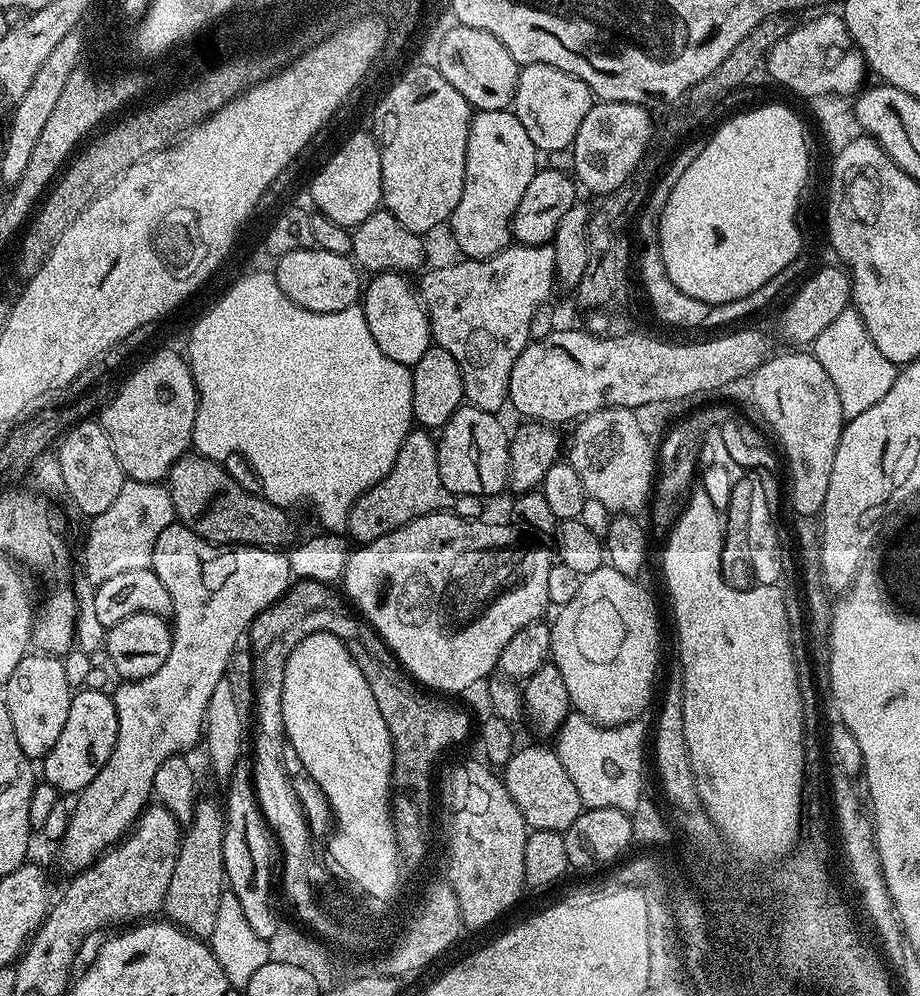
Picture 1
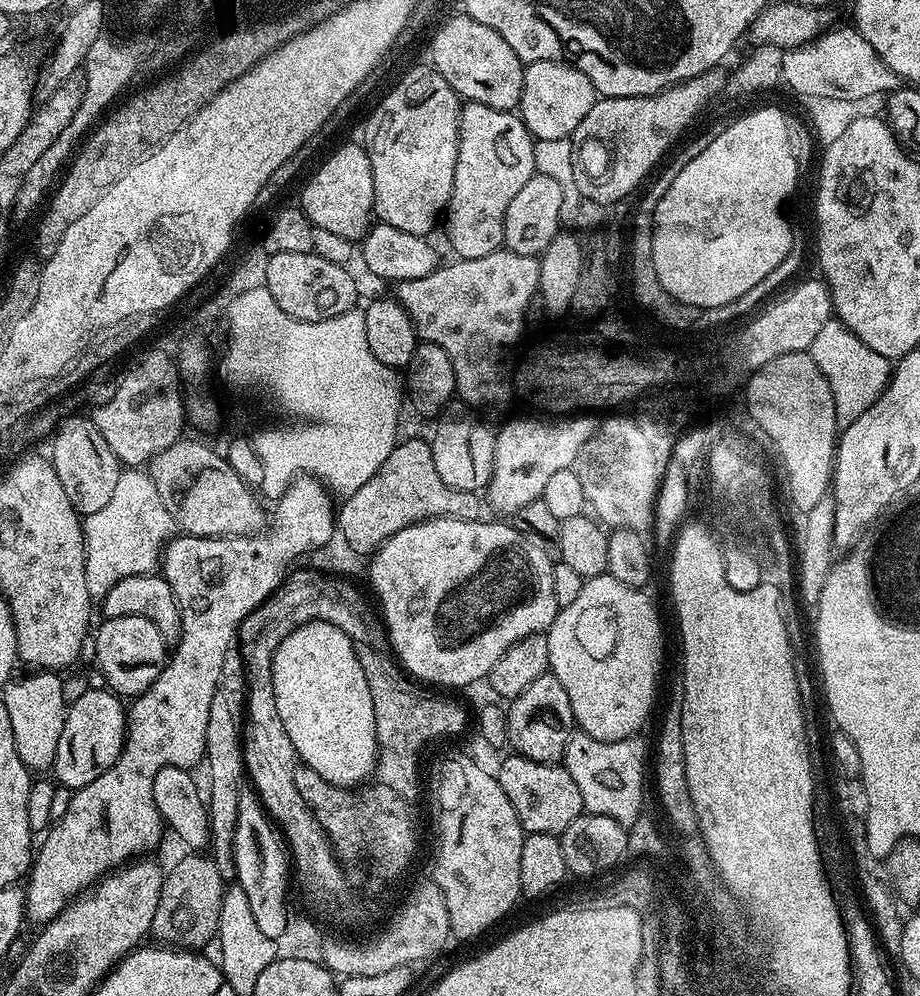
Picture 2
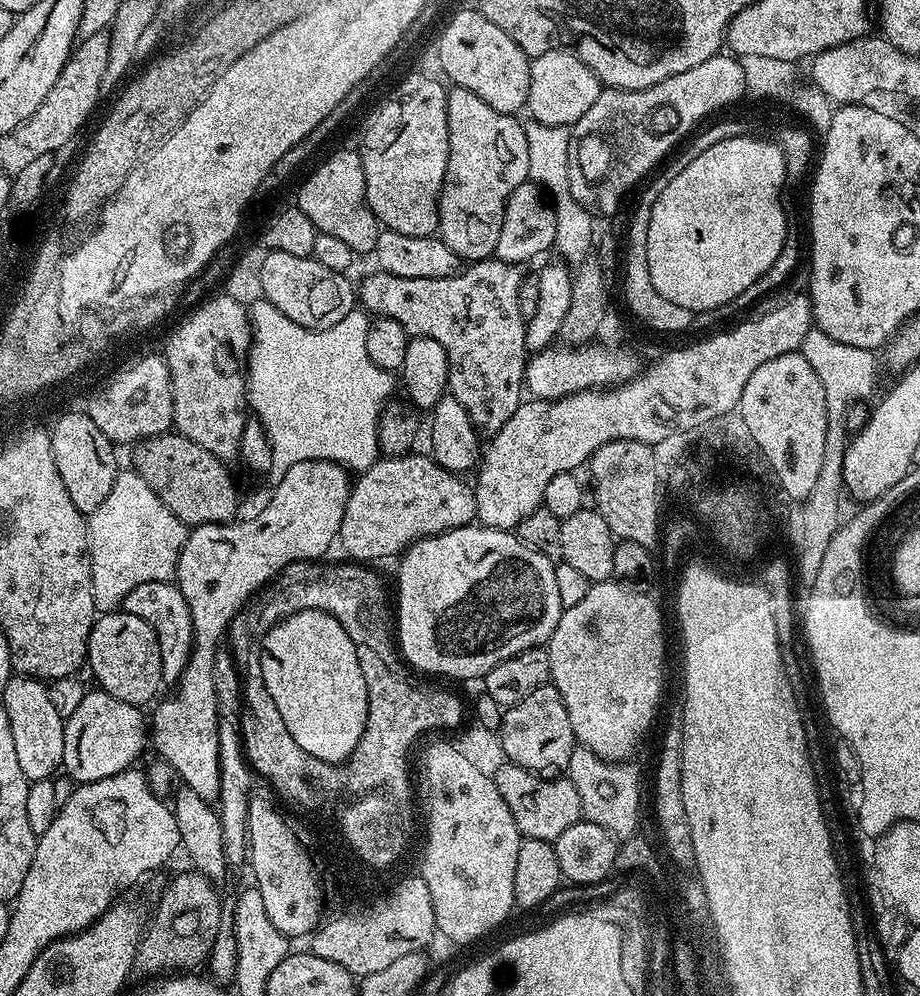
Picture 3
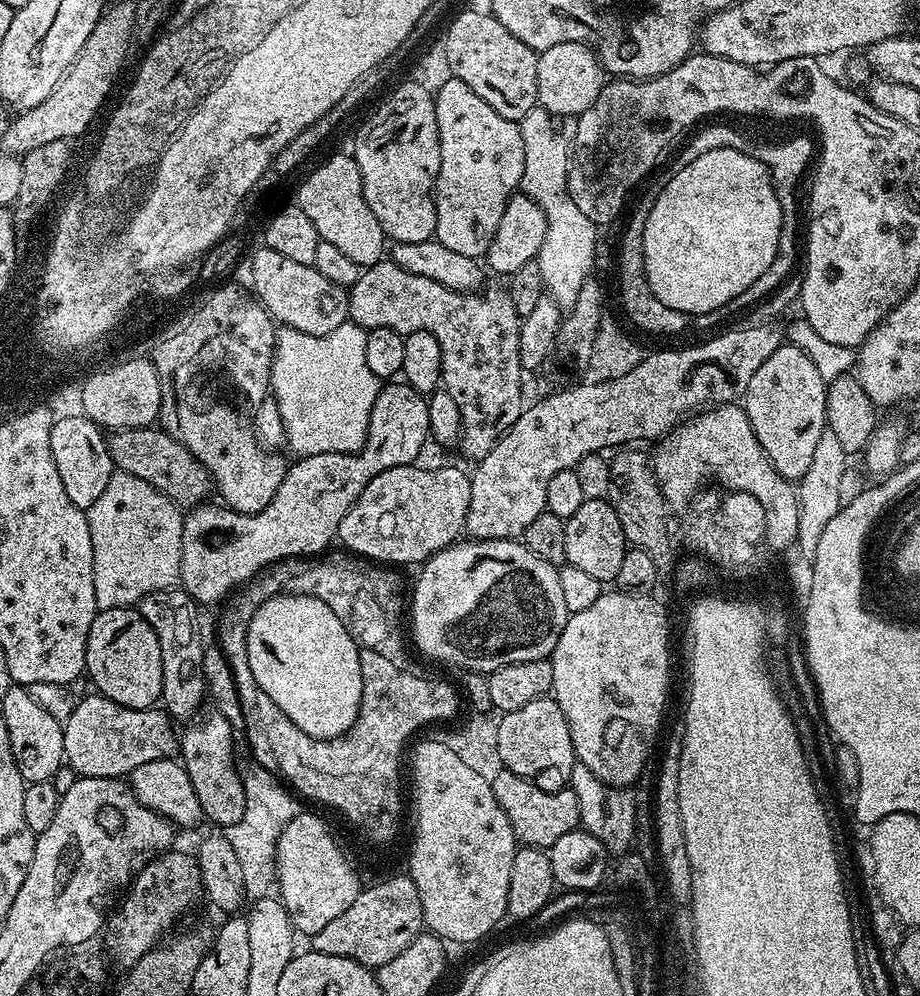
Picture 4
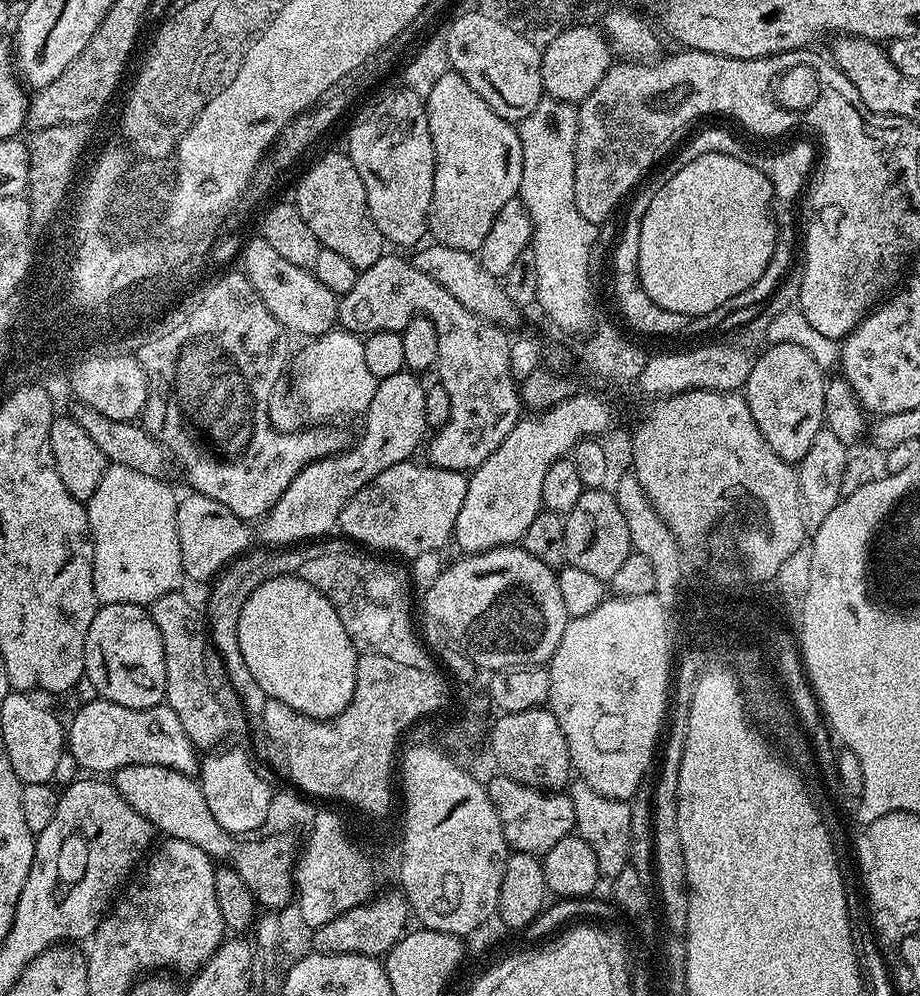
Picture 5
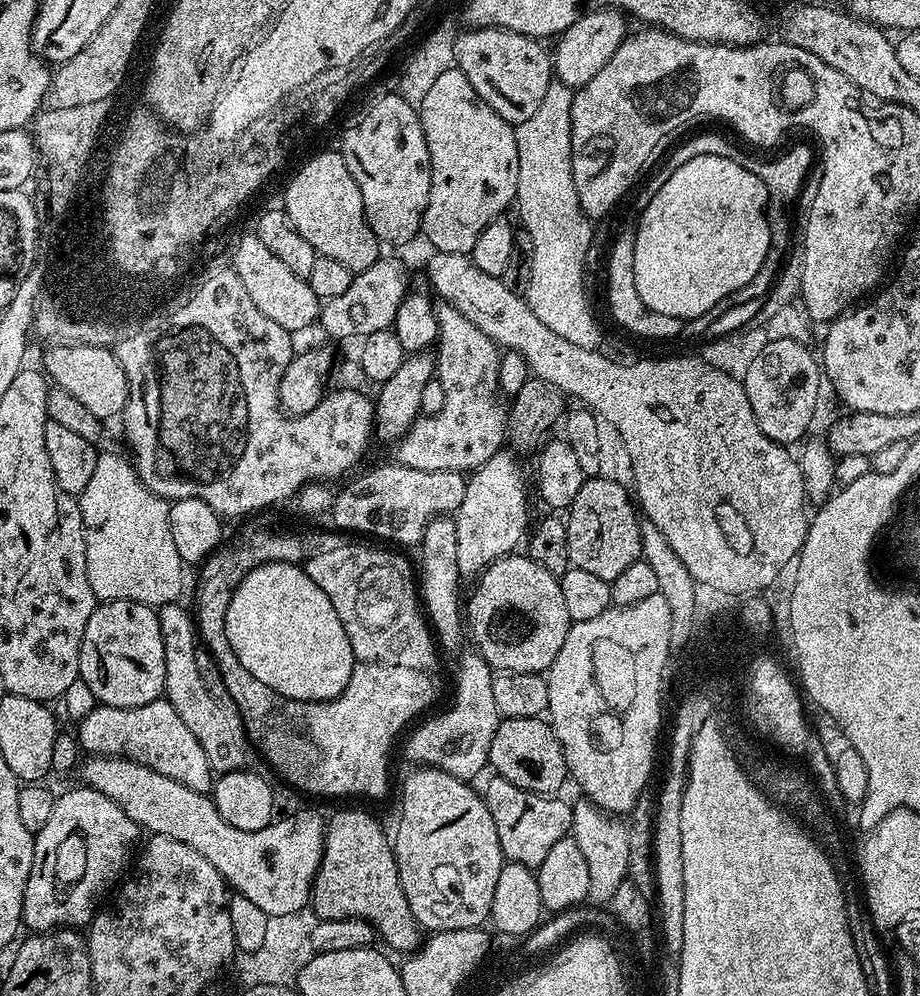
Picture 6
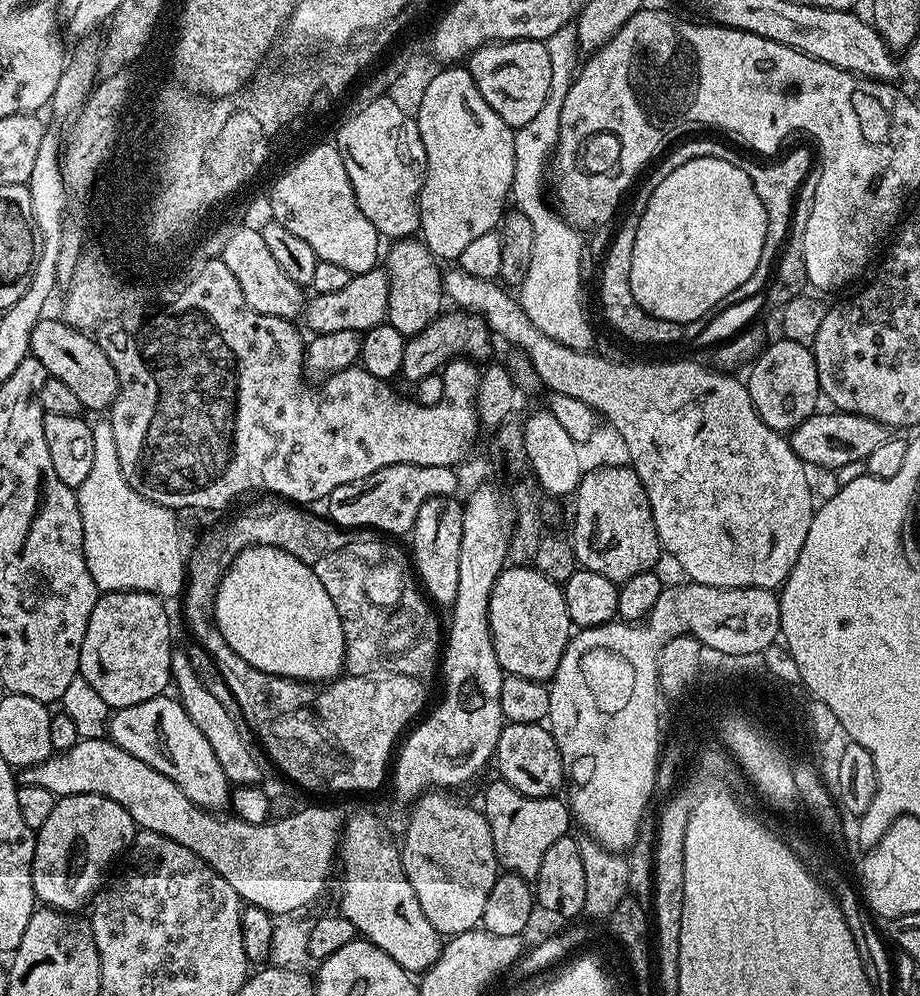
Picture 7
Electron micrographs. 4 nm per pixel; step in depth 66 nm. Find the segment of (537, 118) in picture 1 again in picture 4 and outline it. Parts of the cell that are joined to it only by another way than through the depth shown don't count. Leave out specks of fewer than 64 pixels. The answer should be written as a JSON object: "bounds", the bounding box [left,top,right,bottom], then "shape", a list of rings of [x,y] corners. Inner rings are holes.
{"bounds":[536,42,606,116],"shape":[[[558,42],[550,46],[546,51],[539,53],[536,57],[538,62],[538,94],[536,103],[539,107],[545,108],[550,114],[559,116],[582,115],[587,108],[594,106],[598,94],[604,88],[606,83],[606,73],[600,66],[600,60],[591,48],[579,42]]]}

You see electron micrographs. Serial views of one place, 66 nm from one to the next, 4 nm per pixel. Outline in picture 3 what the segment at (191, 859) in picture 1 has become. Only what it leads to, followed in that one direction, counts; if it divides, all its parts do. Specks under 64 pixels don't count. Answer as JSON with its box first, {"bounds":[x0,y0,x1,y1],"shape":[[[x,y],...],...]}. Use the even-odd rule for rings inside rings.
{"bounds":[132,870,222,977],"shape":[[[195,870],[180,872],[164,888],[164,893],[160,896],[160,901],[156,904],[156,913],[152,916],[152,921],[147,921],[144,937],[140,940],[140,945],[136,951],[136,957],[132,963],[133,973],[138,977],[152,976],[157,974],[180,974],[185,970],[196,970],[205,963],[214,946],[214,938],[218,938],[218,926],[220,925],[220,906],[222,897],[216,893],[217,885],[211,880],[207,880],[202,873]]]}

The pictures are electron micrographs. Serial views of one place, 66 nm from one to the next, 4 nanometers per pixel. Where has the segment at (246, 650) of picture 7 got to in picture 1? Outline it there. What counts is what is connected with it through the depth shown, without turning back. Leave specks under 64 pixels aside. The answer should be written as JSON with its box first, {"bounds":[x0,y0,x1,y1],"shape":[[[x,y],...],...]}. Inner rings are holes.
{"bounds":[278,632,399,896],"shape":[[[315,632],[292,647],[284,671],[282,700],[278,704],[278,711],[284,723],[291,755],[300,759],[309,778],[328,799],[327,807],[331,814],[339,817],[339,831],[332,844],[336,860],[364,887],[372,889],[378,896],[388,896],[396,880],[396,849],[399,848],[393,824],[392,763],[396,750],[386,720],[374,698],[374,691],[370,690],[358,663],[352,660],[345,641],[329,632]]]}

